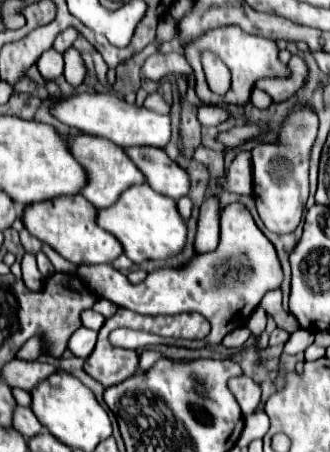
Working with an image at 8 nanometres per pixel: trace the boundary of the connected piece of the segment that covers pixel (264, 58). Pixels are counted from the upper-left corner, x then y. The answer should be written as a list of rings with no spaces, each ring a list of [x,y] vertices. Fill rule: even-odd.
[[[234,25],[210,29],[210,31],[198,35],[196,39],[192,39],[188,43],[184,43],[184,41],[180,41],[180,43],[182,43],[182,49],[184,49],[184,57],[190,63],[190,67],[194,69],[194,75],[196,75],[196,93],[204,103],[244,105],[250,99],[250,91],[252,91],[252,87],[258,79],[274,77],[274,75],[288,75],[288,67],[278,61],[278,45],[274,41],[270,41],[266,37],[250,35],[250,33],[246,33],[246,31],[242,31],[240,27],[234,27]],[[204,49],[210,49],[212,53],[216,53],[228,65],[228,69],[232,71],[232,87],[224,95],[212,93],[208,83],[206,83],[206,77],[204,77],[204,71],[202,71],[202,65],[200,65],[200,53]]]

